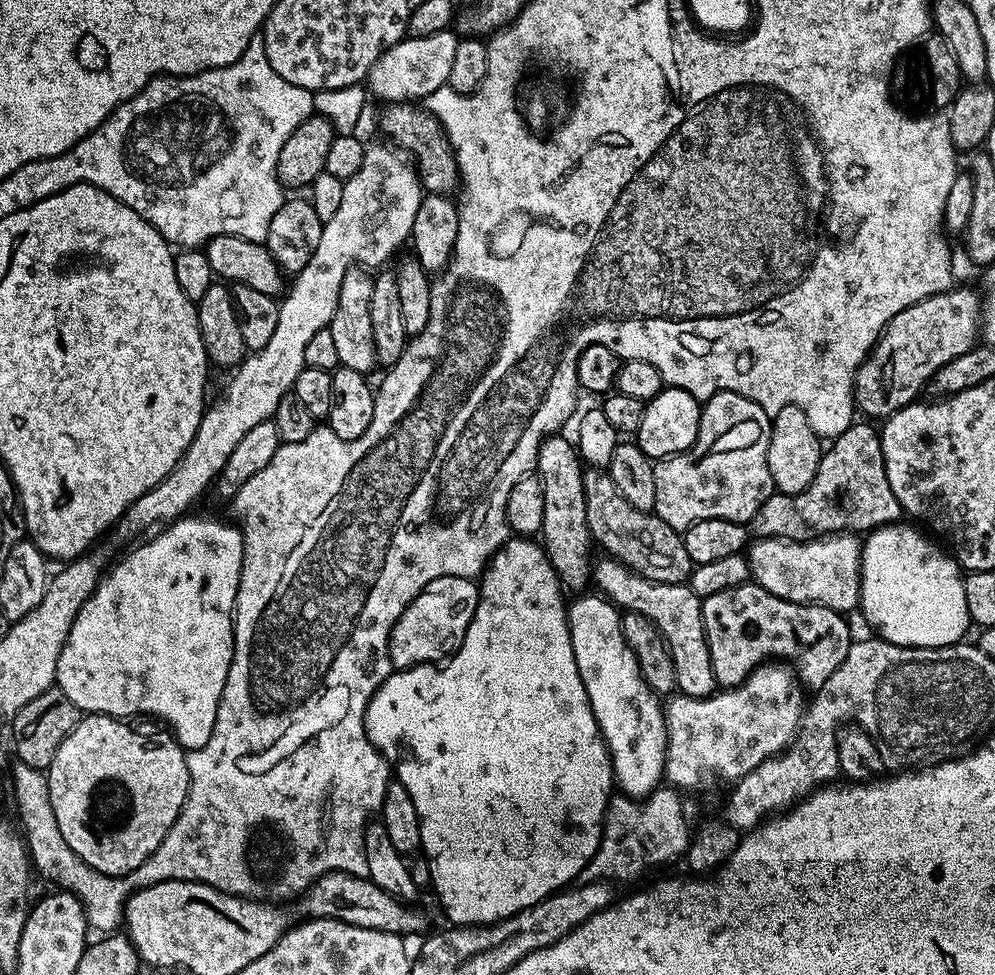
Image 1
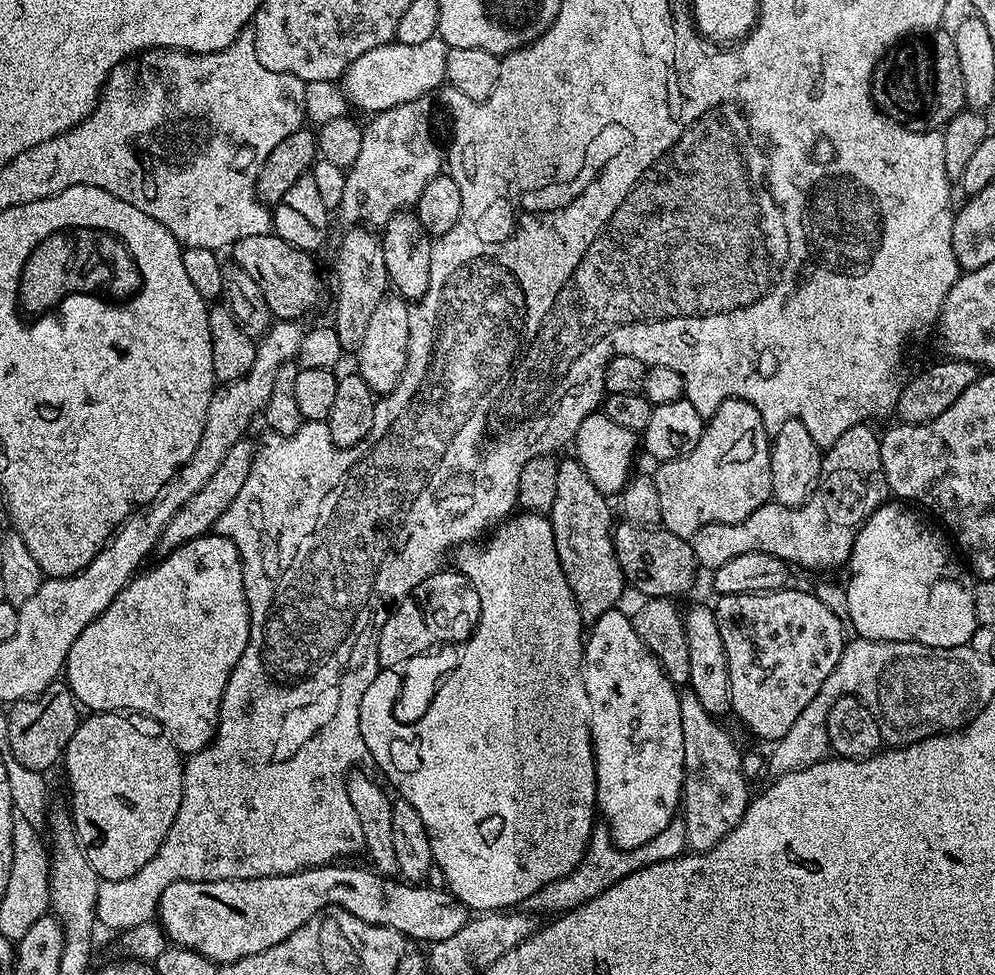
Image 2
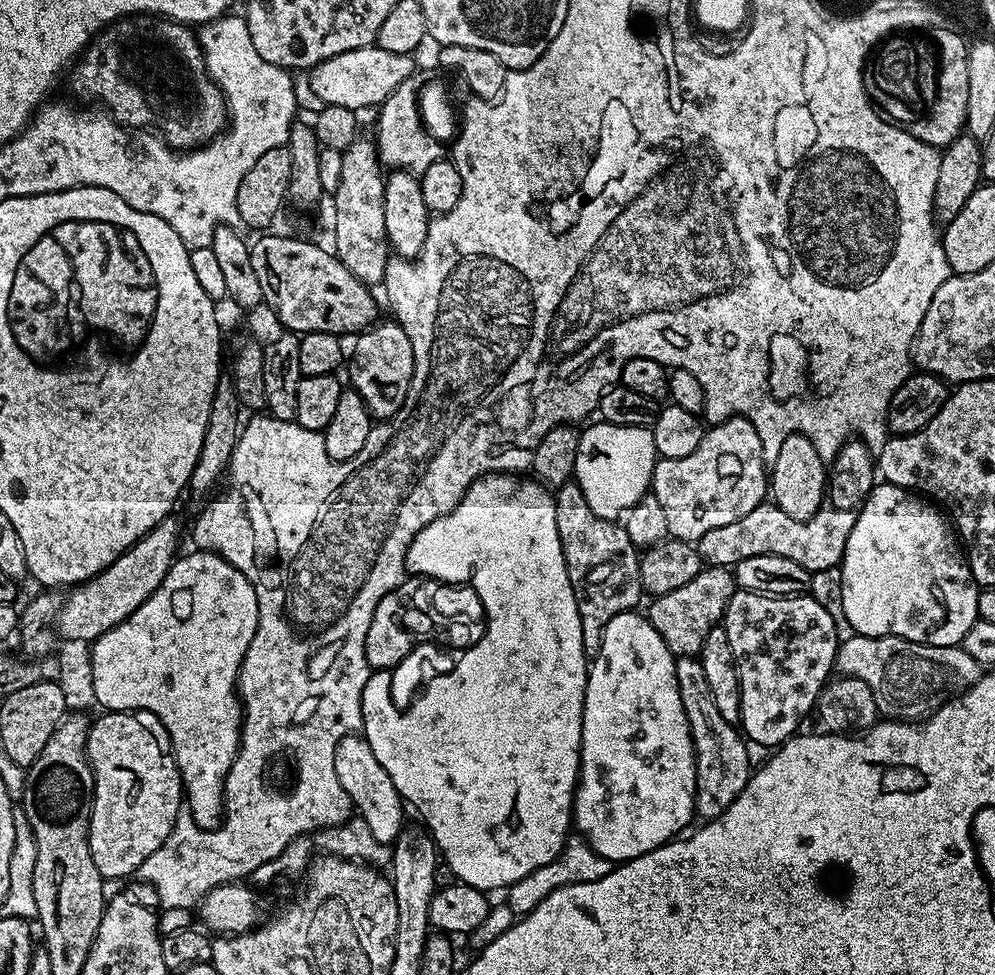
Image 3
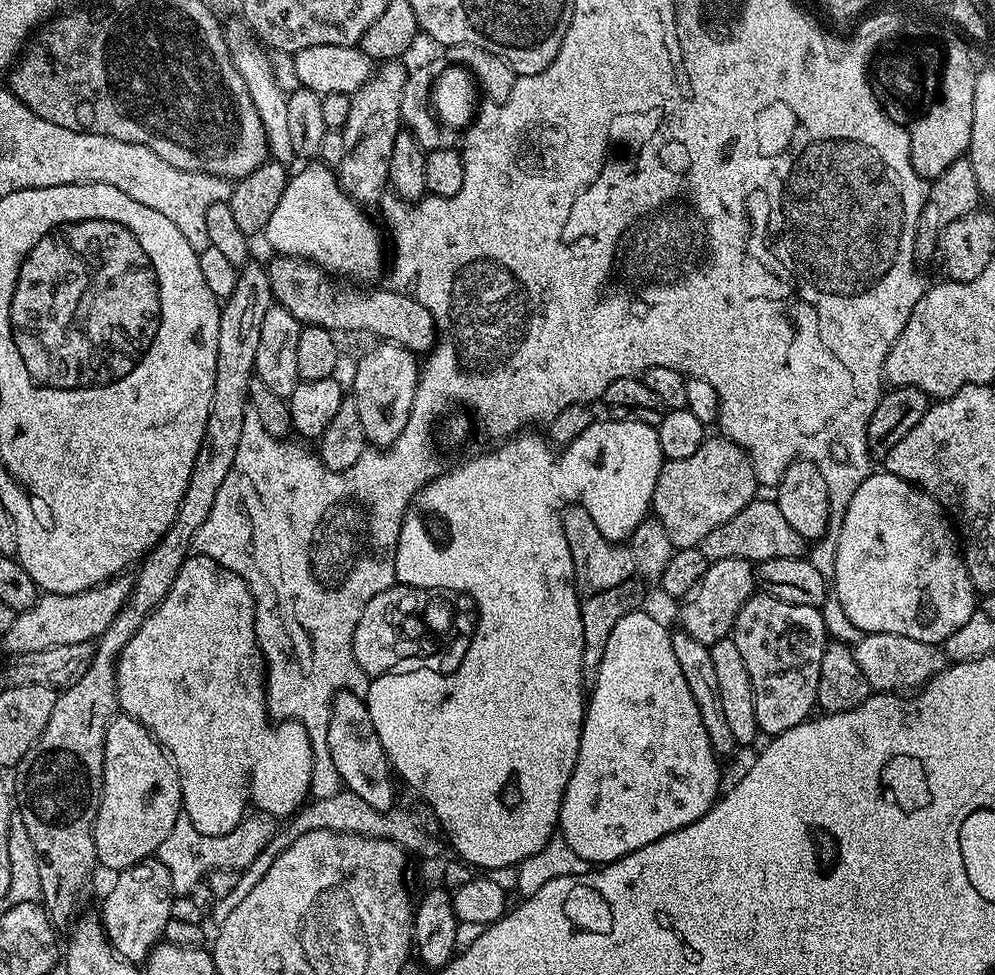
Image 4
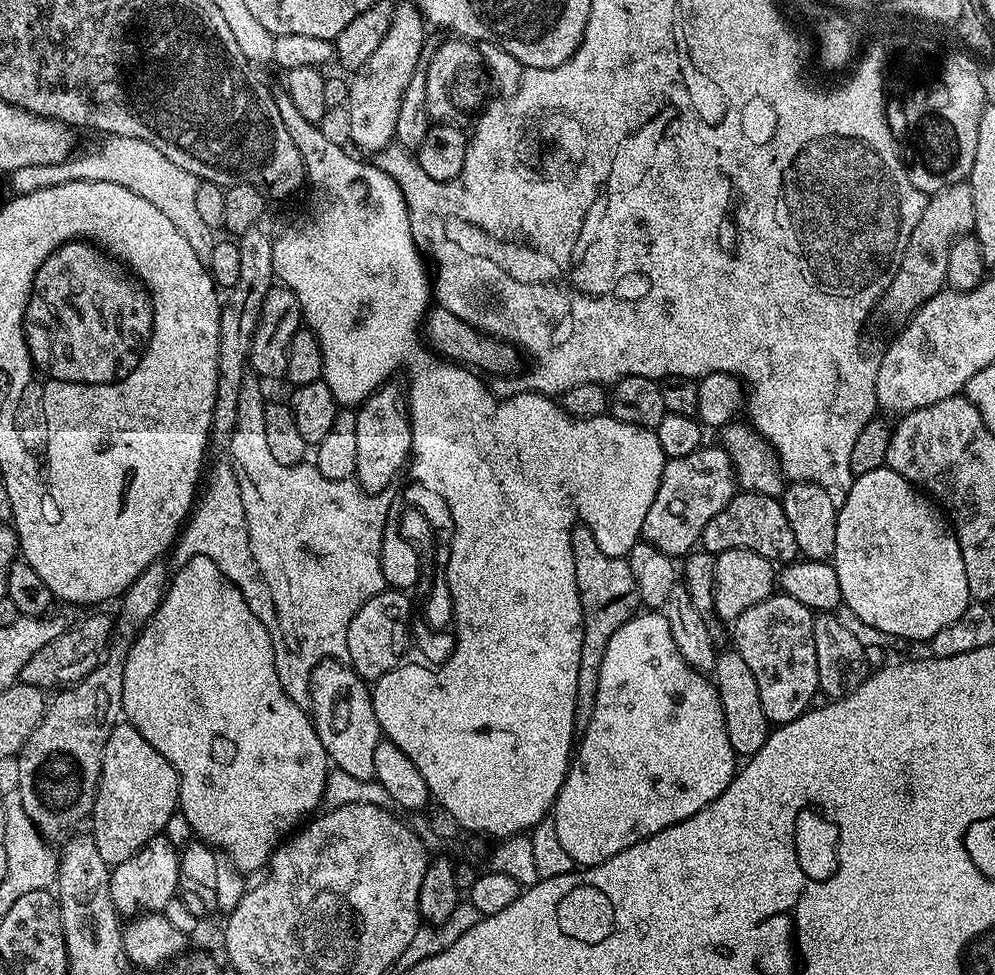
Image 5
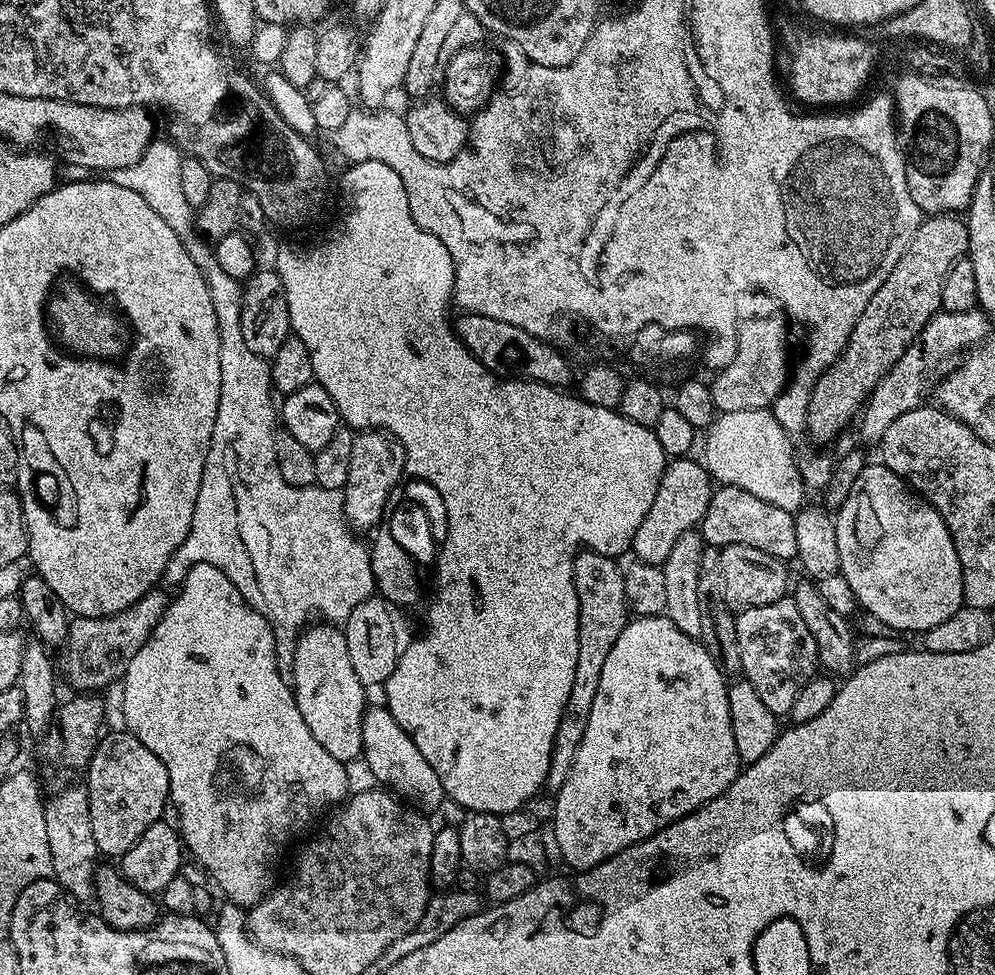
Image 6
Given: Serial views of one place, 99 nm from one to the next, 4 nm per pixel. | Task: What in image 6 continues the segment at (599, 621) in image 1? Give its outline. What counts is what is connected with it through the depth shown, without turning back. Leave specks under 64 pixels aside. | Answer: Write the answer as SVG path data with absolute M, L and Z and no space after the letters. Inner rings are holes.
M667 614L658 616L642 616L629 619L628 625L618 634L618 642L606 657L602 666L602 678L598 678L598 694L594 694L594 706L590 706L590 718L586 722L586 734L578 746L578 754L574 754L574 762L570 766L570 774L566 774L566 782L562 782L560 788L555 789L556 817L550 820L550 827L557 834L561 861L568 863L572 870L583 870L598 866L604 860L609 860L614 854L634 846L638 842L650 839L655 832L678 822L686 814L698 810L704 804L708 804L718 794L727 790L736 777L742 771L742 761L738 754L738 746L734 746L734 730L730 726L730 702L728 701L729 681L725 673L710 658L695 636L682 634L674 622L670 622Z

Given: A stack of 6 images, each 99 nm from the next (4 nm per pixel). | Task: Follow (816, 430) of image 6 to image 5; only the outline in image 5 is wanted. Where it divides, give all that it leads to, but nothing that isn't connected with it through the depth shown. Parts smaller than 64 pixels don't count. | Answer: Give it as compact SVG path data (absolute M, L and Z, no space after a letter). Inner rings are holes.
M967 182L946 186L946 190L933 192L927 197L922 218L910 234L910 242L902 254L895 278L885 290L878 305L888 320L907 321L930 298L946 288L946 265L950 259L950 246L959 236L967 236L974 226L974 198Z

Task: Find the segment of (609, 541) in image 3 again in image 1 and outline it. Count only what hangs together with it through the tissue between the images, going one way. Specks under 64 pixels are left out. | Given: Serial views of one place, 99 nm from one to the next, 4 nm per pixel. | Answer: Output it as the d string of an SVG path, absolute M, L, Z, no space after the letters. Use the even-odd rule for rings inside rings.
M564 434L546 436L536 456L535 471L544 483L544 513L540 532L542 547L548 560L556 568L556 575L565 589L584 590L594 576L594 541L586 518L586 490L582 486L585 465L577 445Z

